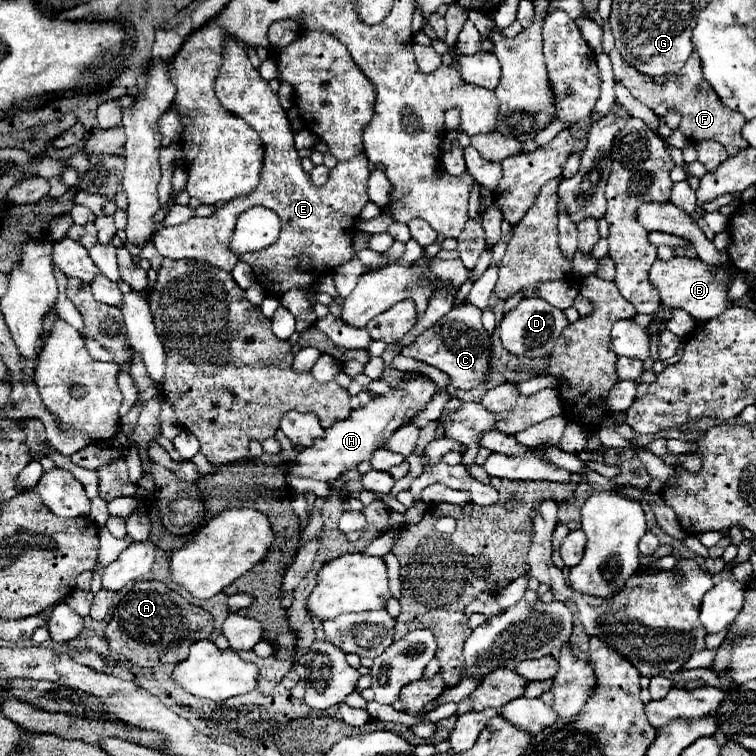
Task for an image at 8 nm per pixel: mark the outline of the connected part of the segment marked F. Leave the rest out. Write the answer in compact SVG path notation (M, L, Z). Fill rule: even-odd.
M613 48L609 52L609 58L613 62L615 80L623 82L629 88L629 92L637 100L647 104L657 116L665 116L669 110L677 110L683 116L679 130L689 140L715 140L725 146L729 156L735 156L737 152L741 152L749 146L741 136L745 118L731 108L725 108L725 104L719 100L719 96L715 96L715 90L707 84L707 80L703 80L703 74L701 74L703 70L699 64L699 56L695 56L695 52L687 60L687 64L681 68L679 76L665 76L665 80L651 80L651 76L643 76L641 72L635 72L633 68L629 68L629 64L623 60L623 56L619 54L617 48Z

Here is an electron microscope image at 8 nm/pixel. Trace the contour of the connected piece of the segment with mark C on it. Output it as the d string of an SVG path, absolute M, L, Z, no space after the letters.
M473 304L451 308L451 312L447 312L435 326L427 328L415 338L413 344L405 346L403 354L443 370L451 378L451 384L457 388L475 388L477 384L485 382L491 352L491 340L481 324L481 314L483 312Z

